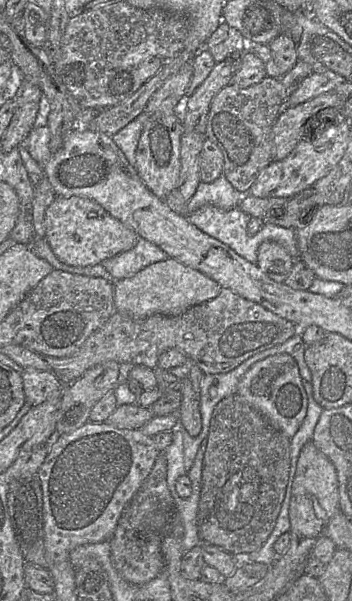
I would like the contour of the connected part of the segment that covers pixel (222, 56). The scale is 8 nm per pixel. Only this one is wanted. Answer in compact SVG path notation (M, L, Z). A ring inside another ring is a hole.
M221 22L208 39L205 48L211 53L216 63L226 61L232 54L243 54L248 44L237 29Z

